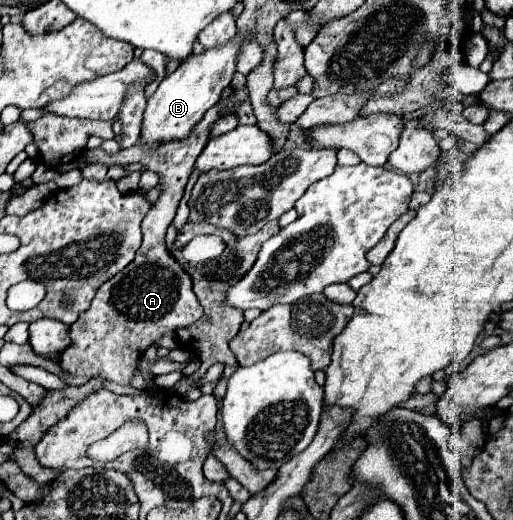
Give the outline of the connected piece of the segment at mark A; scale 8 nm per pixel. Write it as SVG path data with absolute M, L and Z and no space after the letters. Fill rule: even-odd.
M235 89L231 97L221 99L217 105L213 105L201 123L193 129L193 135L189 139L181 139L179 143L163 143L155 147L137 147L133 145L129 151L117 151L117 153L105 153L101 147L87 149L83 155L83 163L99 163L99 165L127 165L141 163L147 169L155 171L159 175L161 195L145 215L141 229L143 229L143 243L135 255L135 259L117 275L113 275L105 285L99 287L91 307L79 315L79 319L71 325L71 339L73 345L65 355L61 355L61 369L75 377L87 377L87 379L103 379L103 381L115 381L119 385L129 385L133 375L137 373L137 361L145 353L145 349L155 343L161 335L177 331L177 327L185 327L189 323L195 323L203 315L203 307L197 301L191 279L183 271L183 267L169 255L165 247L165 231L169 223L175 217L177 205L183 197L187 179L193 171L193 165L201 151L205 149L207 141L211 139L211 127L213 123L233 113L237 105L249 99L249 89Z

